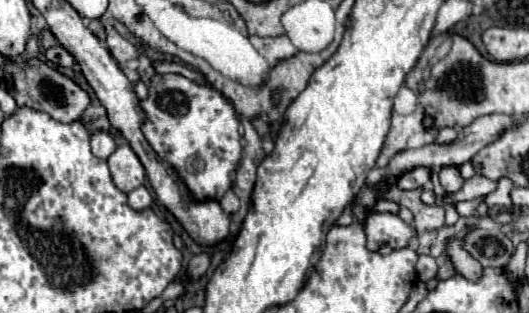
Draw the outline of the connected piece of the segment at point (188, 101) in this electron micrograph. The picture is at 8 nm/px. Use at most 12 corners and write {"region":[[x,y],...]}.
{"region":[[155,74],[139,102],[151,148],[221,200],[243,148],[211,84]]}

